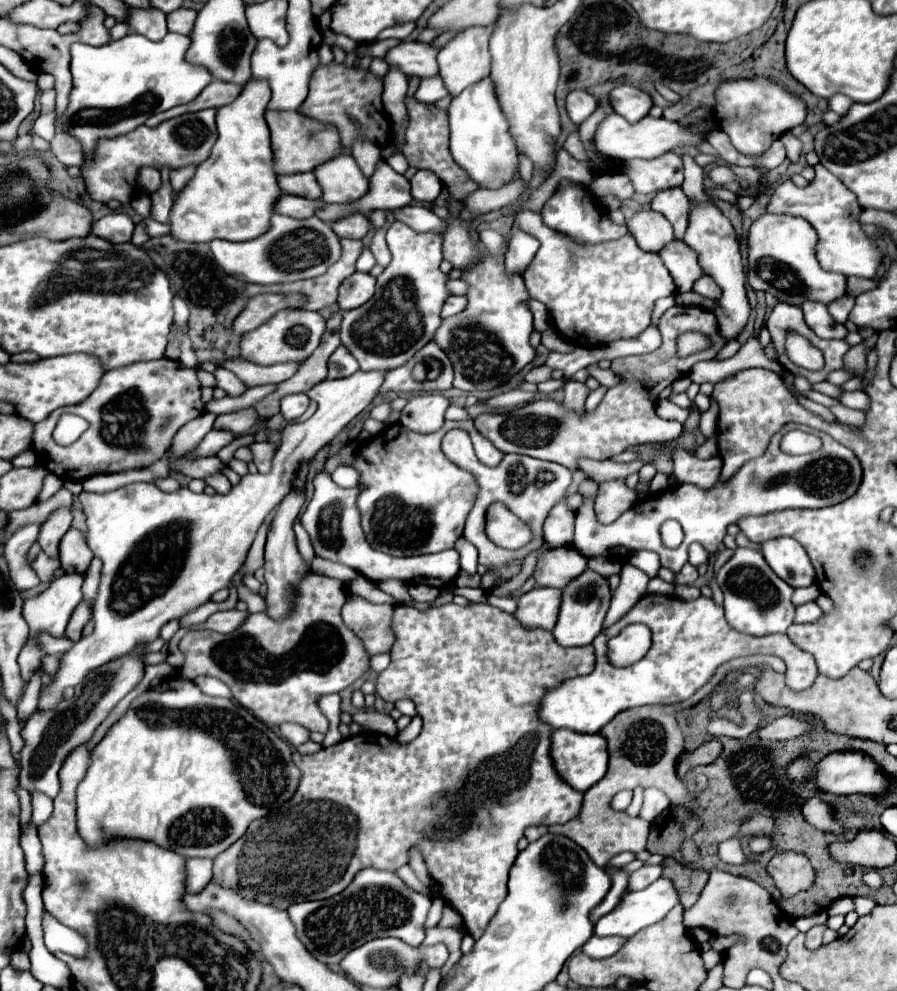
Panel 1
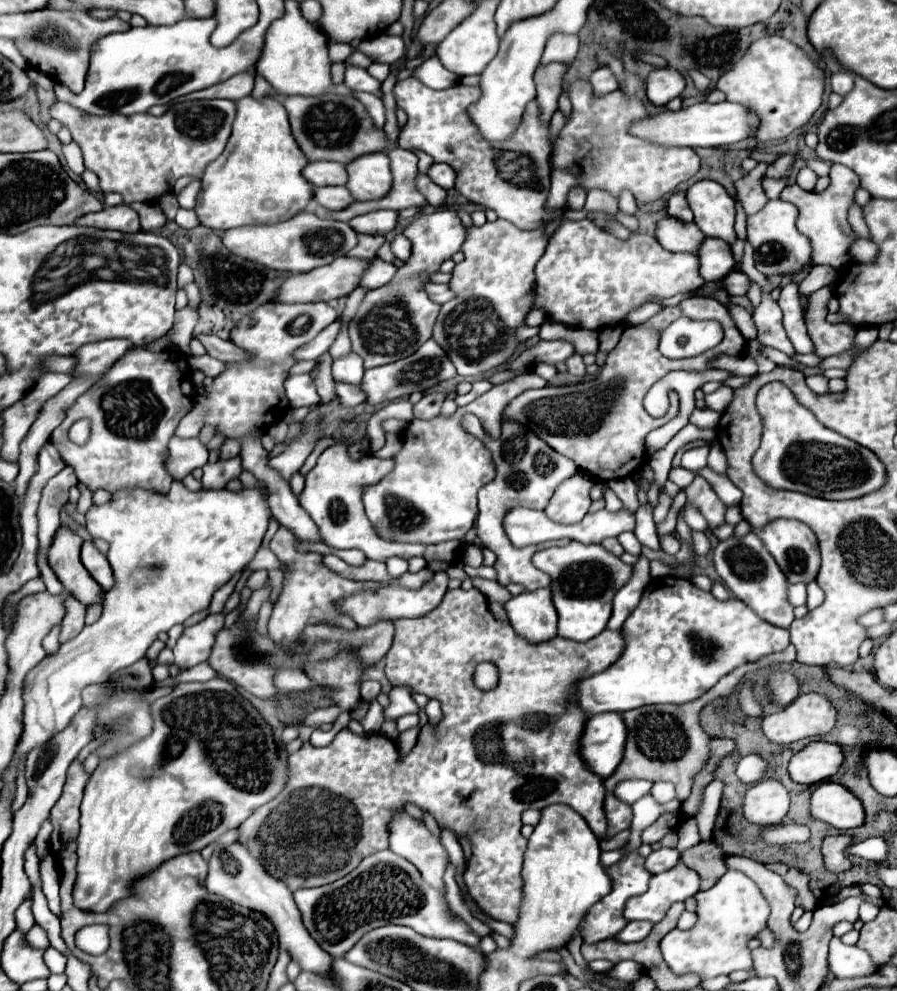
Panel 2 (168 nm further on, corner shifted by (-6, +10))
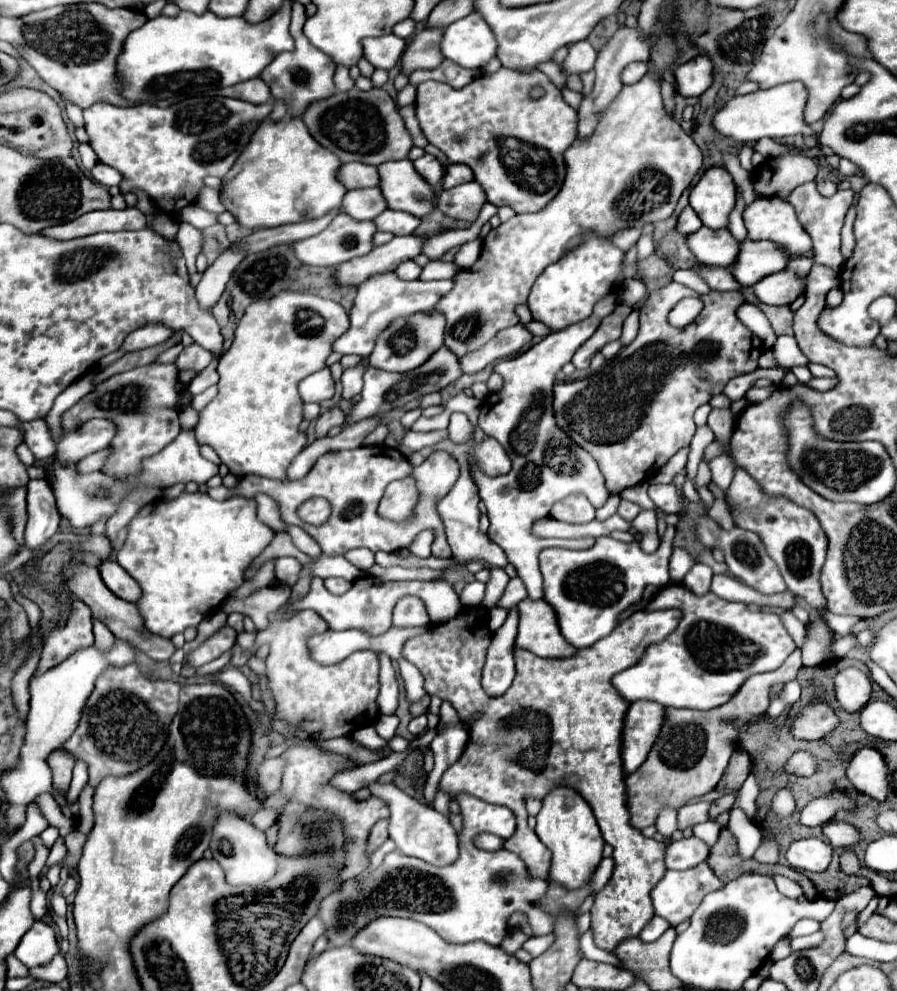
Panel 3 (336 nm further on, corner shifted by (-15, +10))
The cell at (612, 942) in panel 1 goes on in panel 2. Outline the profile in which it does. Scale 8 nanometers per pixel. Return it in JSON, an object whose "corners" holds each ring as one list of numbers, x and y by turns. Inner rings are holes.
{"corners":[[628,922,628,926,622,928,614,938,618,942,638,942,648,936,652,926,654,926,652,922]]}

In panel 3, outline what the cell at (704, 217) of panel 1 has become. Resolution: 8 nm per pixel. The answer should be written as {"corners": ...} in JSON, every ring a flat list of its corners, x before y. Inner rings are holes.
{"corners":[[711,166,711,168,707,168,701,174,699,182,689,192,689,206,697,212,697,216,701,218,701,222,707,228,713,228,713,230,725,228,727,226,727,216,729,216,729,212,735,206,735,184,733,184,731,174,723,166]]}

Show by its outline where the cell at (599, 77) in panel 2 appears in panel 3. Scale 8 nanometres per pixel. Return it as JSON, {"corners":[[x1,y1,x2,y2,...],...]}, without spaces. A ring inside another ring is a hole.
{"corners":[[633,62,633,64,629,64,629,66,623,70,621,80,623,80,625,84,635,84,635,82,639,82,645,74,647,74,647,64,645,64,645,62]]}

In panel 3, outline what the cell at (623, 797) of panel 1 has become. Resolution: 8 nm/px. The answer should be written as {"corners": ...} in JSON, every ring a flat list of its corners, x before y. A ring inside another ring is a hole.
{"corners":[[663,808,657,820,657,828,659,832,666,838,664,843,668,844,671,839,671,834,677,830,677,812,671,808]]}

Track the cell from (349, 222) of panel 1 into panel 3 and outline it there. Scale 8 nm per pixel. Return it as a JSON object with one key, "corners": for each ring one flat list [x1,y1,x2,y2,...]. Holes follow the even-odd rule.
{"corners":[[385,210,373,222,377,224,377,230,391,232,395,236,411,234,411,232,405,232,405,230,413,230,415,232,415,228,421,224,419,218,415,218,411,214,405,214,405,212,397,212,397,210]]}

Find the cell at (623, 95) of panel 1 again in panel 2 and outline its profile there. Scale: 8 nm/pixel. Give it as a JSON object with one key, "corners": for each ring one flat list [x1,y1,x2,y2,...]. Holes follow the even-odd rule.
{"corners":[[662,68,662,70,652,70,646,78,646,98,654,106,664,106,672,98,680,96,684,90,684,78,680,72]]}

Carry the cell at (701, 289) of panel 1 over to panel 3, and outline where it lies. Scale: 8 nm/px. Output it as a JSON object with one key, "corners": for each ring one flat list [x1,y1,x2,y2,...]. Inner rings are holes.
{"corners":[[783,270,771,276,765,276,755,284,755,294,765,304,789,306,807,290,807,280,795,270]]}

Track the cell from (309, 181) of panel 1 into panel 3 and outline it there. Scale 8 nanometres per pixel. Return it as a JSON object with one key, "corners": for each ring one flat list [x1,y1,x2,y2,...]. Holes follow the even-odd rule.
{"corners":[[349,162,341,166,339,170,339,180,349,188,371,188,379,186,379,174,375,166,367,166,361,162]]}

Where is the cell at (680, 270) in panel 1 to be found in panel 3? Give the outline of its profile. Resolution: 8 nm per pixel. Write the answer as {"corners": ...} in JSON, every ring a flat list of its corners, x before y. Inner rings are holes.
{"corners":[[743,240,739,258,731,266,731,272,739,282,743,282,743,286,753,286,759,278,785,270,789,260,791,256,787,250,783,250,783,246,775,246,775,242]]}

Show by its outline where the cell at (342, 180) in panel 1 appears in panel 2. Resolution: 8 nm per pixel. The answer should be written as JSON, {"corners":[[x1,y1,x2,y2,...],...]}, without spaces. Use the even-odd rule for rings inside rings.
{"corners":[[372,152,346,164,346,188,356,200,378,200,388,194,392,184,390,160,384,152]]}

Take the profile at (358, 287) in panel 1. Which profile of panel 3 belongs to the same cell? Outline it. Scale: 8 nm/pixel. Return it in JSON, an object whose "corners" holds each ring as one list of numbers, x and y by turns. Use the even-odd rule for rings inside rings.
{"corners":[[409,260,409,262,399,264,395,272,397,272,397,274,399,274,399,278,403,278,403,280,417,280,417,278,419,278,419,274,421,274,421,266]]}

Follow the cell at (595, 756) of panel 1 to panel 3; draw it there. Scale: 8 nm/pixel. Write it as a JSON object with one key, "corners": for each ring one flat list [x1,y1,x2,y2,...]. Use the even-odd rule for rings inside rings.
{"corners":[[639,700,631,704,623,728,621,756,625,774,635,772,647,760,647,754,655,744,659,730,663,728,663,718,665,718,665,706,659,706,657,702]]}

